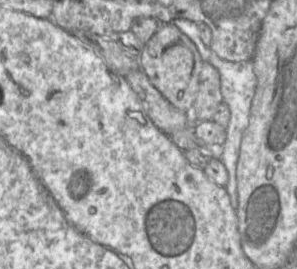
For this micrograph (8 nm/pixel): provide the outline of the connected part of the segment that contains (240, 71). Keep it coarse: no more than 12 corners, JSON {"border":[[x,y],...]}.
{"border":[[172,23],[219,72],[230,110],[219,158],[237,212],[237,164],[249,124],[257,77],[252,60],[223,60],[200,38],[197,23]]}

